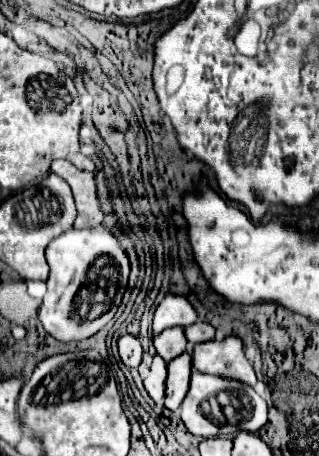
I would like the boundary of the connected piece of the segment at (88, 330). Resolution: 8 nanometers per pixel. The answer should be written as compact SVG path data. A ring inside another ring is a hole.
M70 229L66 231L64 235L56 237L48 247L46 247L46 261L50 265L50 277L46 281L48 285L48 291L44 295L44 301L38 309L38 319L40 323L44 325L46 333L52 335L54 339L58 341L82 341L82 339L88 339L92 337L94 333L98 333L116 313L118 305L120 305L120 299L126 291L126 281L128 281L128 271L130 271L130 261L124 253L124 249L118 245L118 241L112 237L112 233L108 229L104 231L76 231L76 229ZM98 257L108 257L108 259L118 259L118 279L114 283L114 289L116 289L116 295L112 297L112 305L108 311L104 311L100 317L92 319L92 321L86 321L86 319L80 319L74 315L76 311L76 303L78 303L78 295L80 295L80 289L84 285L84 279L88 275L88 269L92 267L92 263L98 259Z

